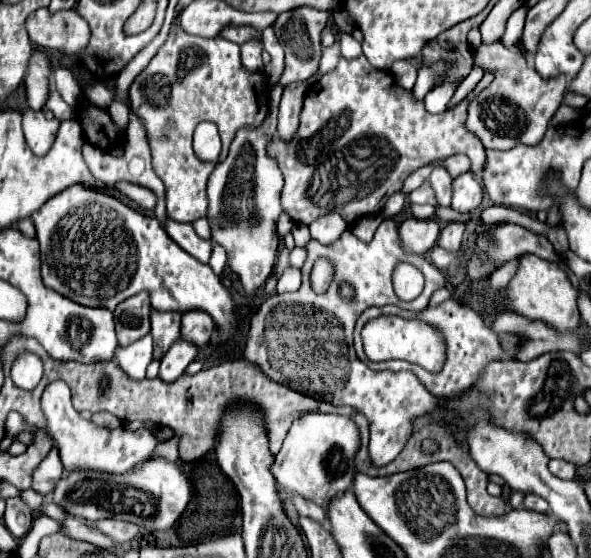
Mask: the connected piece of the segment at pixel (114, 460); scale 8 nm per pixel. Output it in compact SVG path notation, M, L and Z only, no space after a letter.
M63 380L51 382L41 398L43 414L47 416L47 432L51 434L53 442L59 448L61 462L65 470L95 470L103 474L125 474L131 470L137 462L141 462L145 456L151 454L155 448L155 438L147 430L133 432L127 428L103 428L93 424L91 420L85 420L79 416L79 412L69 402L69 386Z

